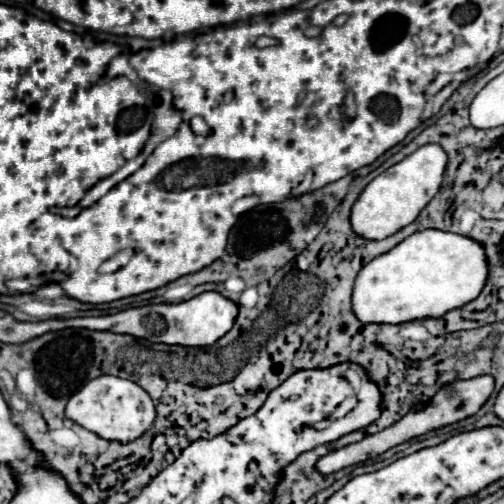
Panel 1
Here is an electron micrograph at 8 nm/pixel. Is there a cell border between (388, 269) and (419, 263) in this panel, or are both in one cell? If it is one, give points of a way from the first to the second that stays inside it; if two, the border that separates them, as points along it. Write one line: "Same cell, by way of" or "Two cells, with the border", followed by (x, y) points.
Same cell, by way of (403, 264)

